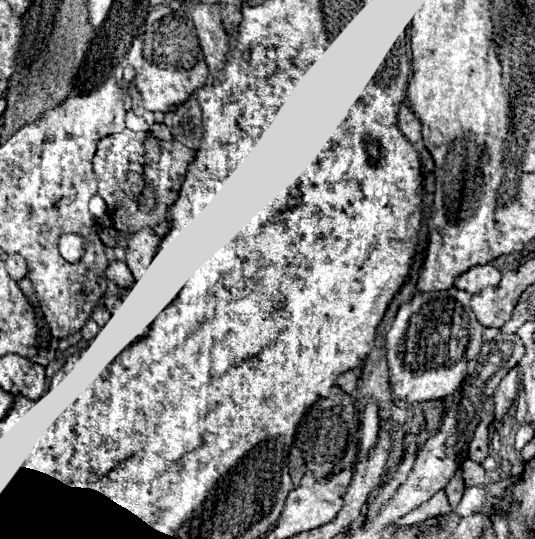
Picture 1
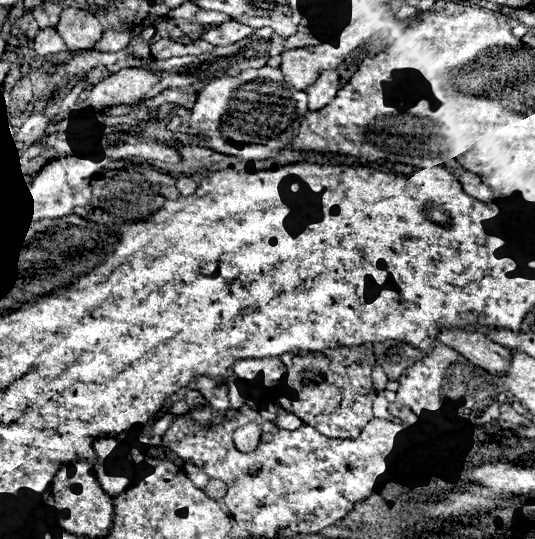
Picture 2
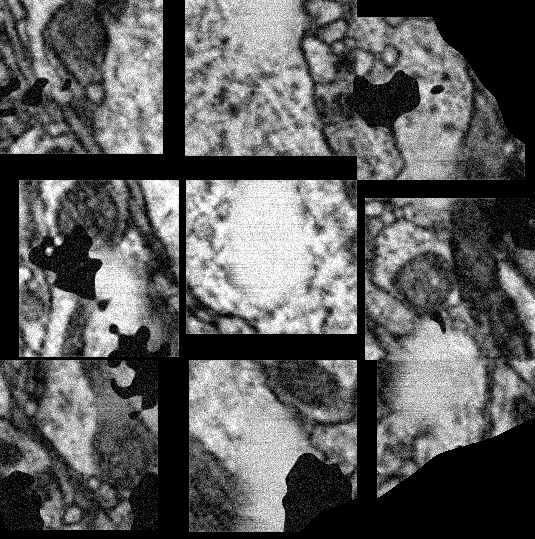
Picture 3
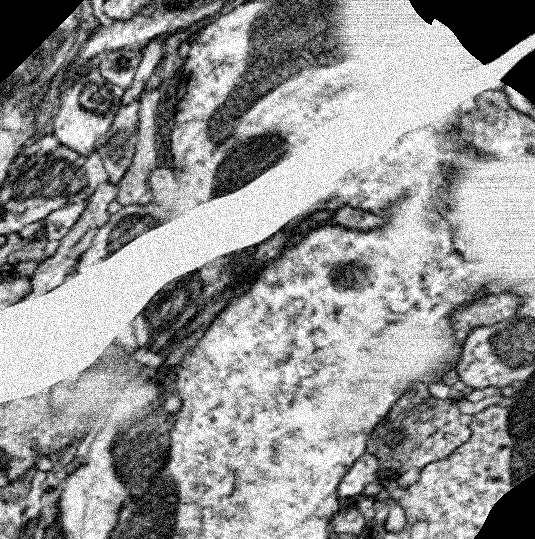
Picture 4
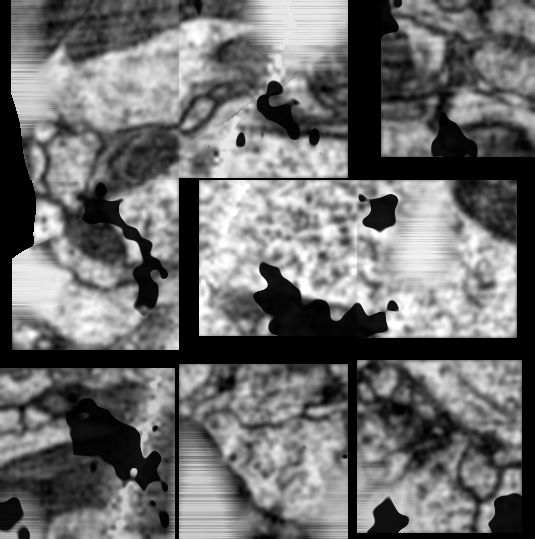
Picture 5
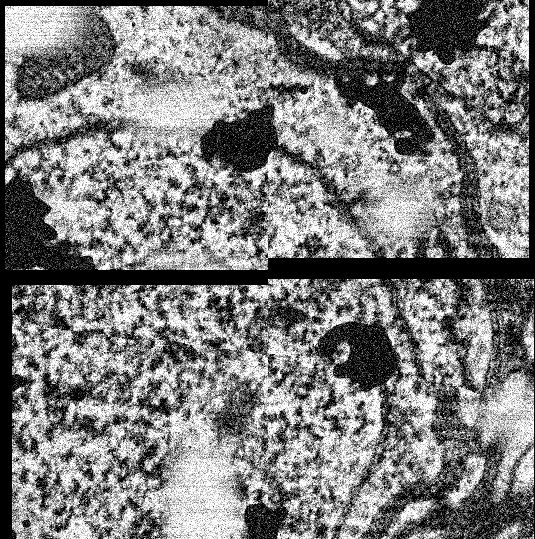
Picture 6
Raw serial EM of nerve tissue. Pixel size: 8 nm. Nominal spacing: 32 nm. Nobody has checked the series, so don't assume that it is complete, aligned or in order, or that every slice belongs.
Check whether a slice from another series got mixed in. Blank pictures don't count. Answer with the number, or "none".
6

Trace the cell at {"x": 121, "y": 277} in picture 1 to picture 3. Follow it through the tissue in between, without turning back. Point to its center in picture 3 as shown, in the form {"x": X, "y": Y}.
{"x": 331, "y": 33}

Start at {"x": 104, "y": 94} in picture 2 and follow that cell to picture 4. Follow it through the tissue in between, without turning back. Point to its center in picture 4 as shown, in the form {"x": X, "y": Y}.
{"x": 49, "y": 277}

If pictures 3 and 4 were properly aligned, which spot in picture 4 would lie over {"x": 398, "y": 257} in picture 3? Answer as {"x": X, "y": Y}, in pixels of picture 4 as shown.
{"x": 484, "y": 356}

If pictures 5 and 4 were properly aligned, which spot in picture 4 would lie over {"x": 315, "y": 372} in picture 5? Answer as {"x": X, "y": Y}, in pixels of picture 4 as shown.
{"x": 388, "y": 453}

